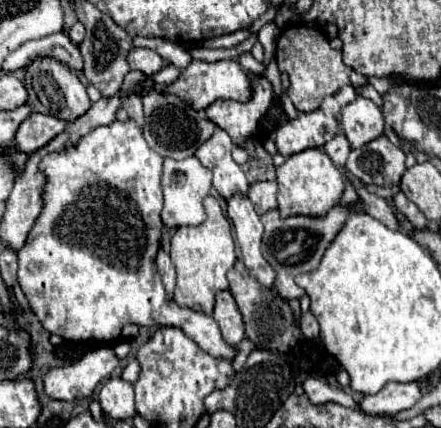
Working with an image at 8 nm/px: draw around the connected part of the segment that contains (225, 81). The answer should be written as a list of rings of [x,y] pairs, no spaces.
[[[193,60],[187,68],[181,70],[181,76],[163,88],[163,92],[177,94],[185,98],[195,110],[205,110],[205,106],[213,104],[215,100],[237,100],[247,102],[249,100],[249,78],[245,70],[239,66],[237,60],[221,60],[221,62],[201,62]]]

